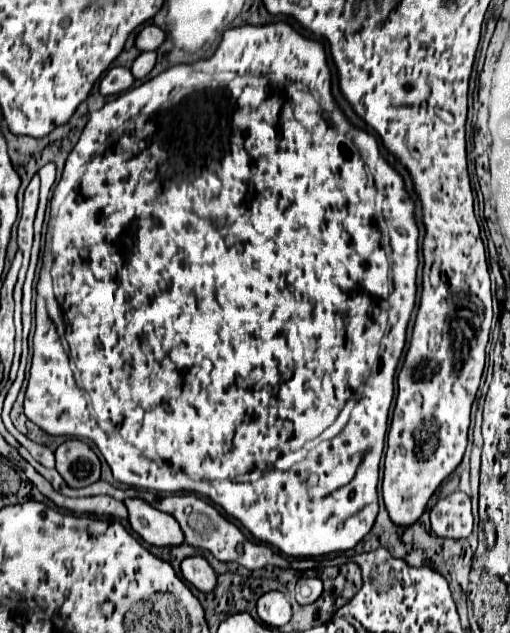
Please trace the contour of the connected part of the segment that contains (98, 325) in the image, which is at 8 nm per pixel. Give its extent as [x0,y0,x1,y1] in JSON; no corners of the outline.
[24,23,418,557]

